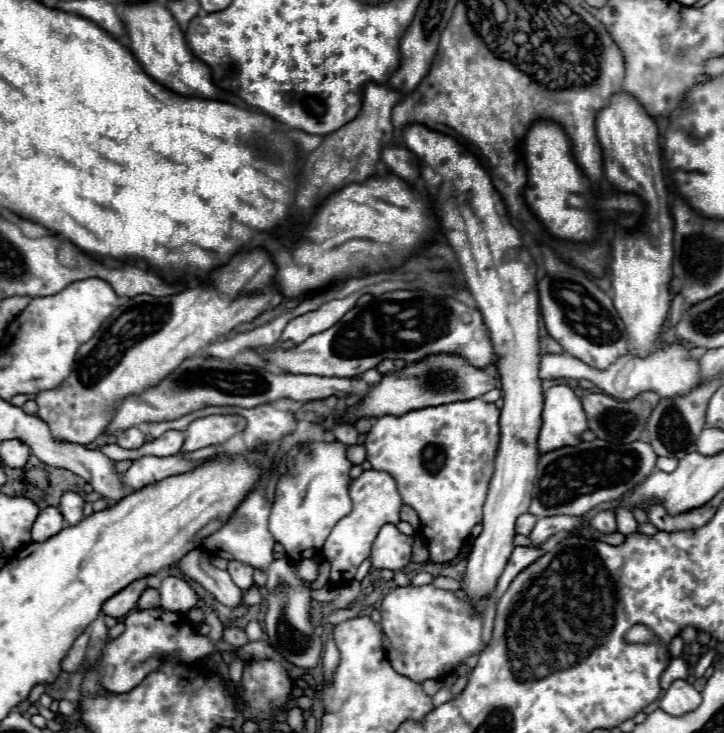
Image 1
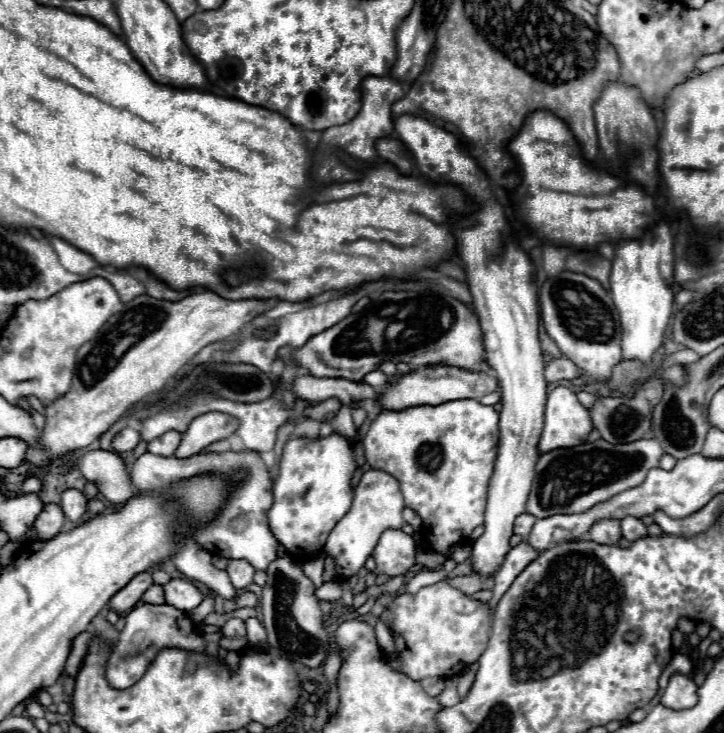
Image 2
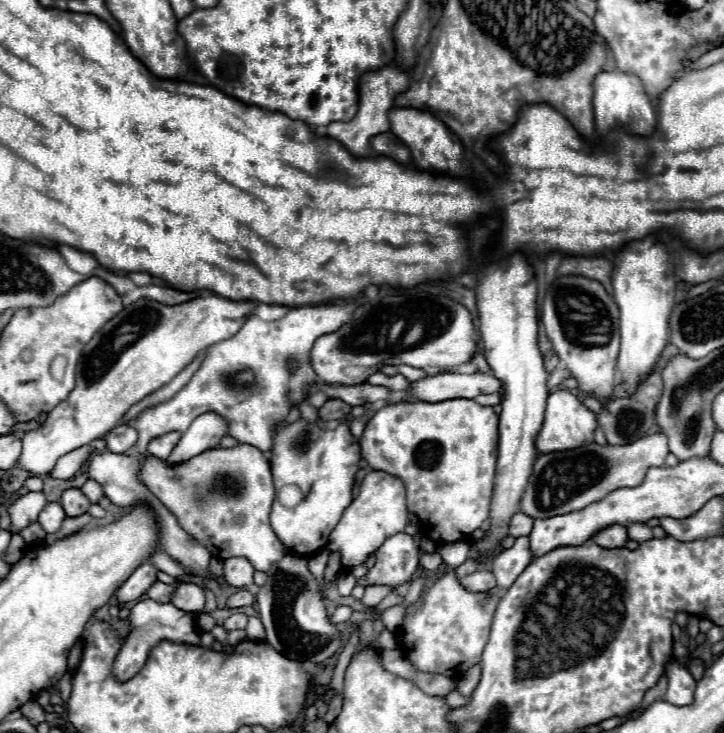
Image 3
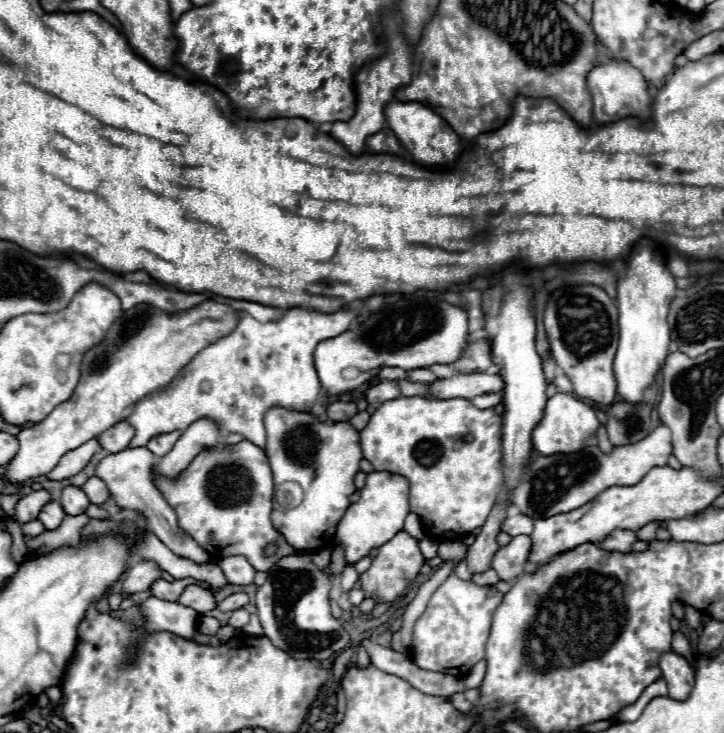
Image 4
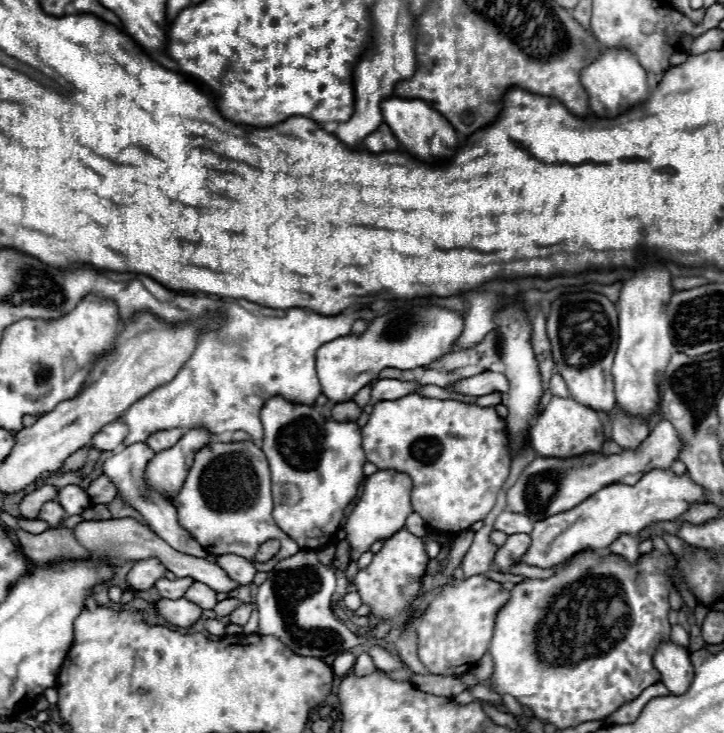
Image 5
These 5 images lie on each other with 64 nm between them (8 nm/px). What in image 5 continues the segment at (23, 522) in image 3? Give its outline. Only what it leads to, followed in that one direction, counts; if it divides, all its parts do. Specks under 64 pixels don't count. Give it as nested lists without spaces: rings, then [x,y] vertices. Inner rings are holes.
[[[44,484],[44,486],[32,490],[32,492],[26,494],[24,500],[20,502],[20,512],[22,512],[22,516],[24,516],[26,520],[34,520],[34,518],[38,518],[38,512],[40,512],[42,504],[54,500],[56,494],[58,494],[56,486],[50,486],[50,484]]]

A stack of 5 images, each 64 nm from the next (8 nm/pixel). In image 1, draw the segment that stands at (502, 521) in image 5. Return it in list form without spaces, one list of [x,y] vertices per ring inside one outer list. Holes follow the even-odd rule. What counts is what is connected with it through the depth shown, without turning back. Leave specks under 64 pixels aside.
[[[522,514],[518,520],[516,520],[516,534],[522,534],[522,536],[528,536],[530,534],[530,530],[534,528],[534,524],[536,524],[536,516],[532,516],[532,514]]]

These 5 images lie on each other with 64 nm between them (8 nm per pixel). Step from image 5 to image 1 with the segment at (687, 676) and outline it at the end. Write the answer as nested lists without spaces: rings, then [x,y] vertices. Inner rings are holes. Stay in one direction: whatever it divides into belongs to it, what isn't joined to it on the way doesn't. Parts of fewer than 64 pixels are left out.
[[[674,680],[672,686],[664,692],[664,696],[660,698],[660,708],[666,710],[668,714],[674,716],[682,716],[686,712],[692,712],[700,706],[702,696],[698,690],[694,690],[694,686],[688,680]]]

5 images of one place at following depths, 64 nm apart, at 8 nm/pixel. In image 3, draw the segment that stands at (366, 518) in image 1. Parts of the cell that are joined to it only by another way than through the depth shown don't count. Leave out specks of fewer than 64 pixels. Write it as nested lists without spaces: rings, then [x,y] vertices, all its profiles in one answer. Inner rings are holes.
[[[374,470],[366,474],[360,484],[360,492],[354,502],[344,510],[338,526],[330,532],[328,550],[340,552],[344,570],[352,570],[354,566],[366,562],[366,558],[382,546],[388,536],[404,532],[408,522],[408,506],[406,506],[406,488],[398,476],[386,474],[382,470]]]

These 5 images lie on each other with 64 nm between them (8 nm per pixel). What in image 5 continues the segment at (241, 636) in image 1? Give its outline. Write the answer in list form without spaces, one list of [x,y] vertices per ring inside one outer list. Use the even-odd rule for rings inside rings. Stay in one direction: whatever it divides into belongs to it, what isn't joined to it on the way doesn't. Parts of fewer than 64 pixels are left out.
[[[252,602],[238,606],[238,608],[232,610],[232,614],[230,614],[230,622],[232,622],[232,624],[238,624],[238,626],[244,626],[244,624],[248,622],[252,610],[254,610],[254,604],[252,604]]]

